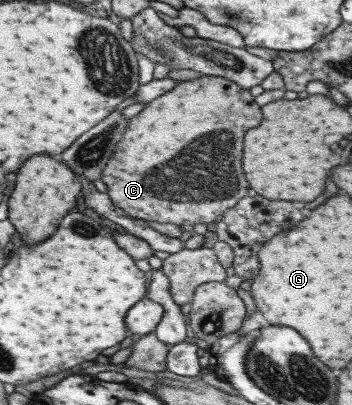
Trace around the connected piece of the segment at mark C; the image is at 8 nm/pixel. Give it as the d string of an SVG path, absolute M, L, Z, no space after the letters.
M207 75L193 79L193 81L176 81L169 91L147 102L141 111L128 120L122 138L116 143L115 151L103 166L100 180L105 184L106 194L110 202L129 217L156 221L157 223L172 223L173 225L189 224L193 226L196 223L205 223L211 226L215 217L222 215L239 199L247 196L249 185L245 183L243 173L241 173L241 139L243 139L243 133L249 127L259 125L259 121L261 121L260 105L254 102L254 97L249 94L249 90L239 88L236 83L229 81L229 79Z

